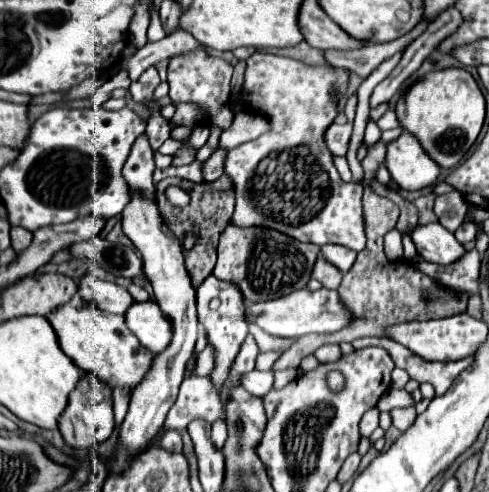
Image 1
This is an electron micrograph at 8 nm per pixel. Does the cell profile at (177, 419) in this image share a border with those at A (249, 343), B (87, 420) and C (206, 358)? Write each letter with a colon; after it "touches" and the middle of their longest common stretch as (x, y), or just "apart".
A: touches (220, 402)
B: apart
C: touches (201, 376)

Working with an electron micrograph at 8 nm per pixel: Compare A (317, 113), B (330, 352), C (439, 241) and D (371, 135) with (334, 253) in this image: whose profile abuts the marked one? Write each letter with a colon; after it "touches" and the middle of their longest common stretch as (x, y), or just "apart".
A: touches (340, 244)
B: apart
C: apart
D: apart

